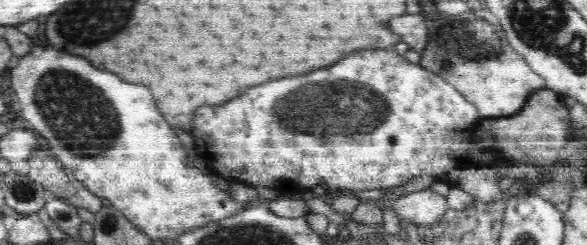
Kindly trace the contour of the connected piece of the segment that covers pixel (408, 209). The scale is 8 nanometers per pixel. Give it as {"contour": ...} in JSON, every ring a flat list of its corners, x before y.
{"contour":[[429,188,396,197,391,207,403,222,431,225,447,212,447,199]]}

